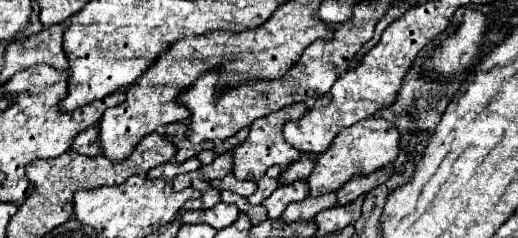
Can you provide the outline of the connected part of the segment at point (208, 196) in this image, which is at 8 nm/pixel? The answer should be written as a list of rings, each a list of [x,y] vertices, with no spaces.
[[[194,180],[194,182],[192,182],[192,188],[200,190],[202,196],[200,196],[198,200],[190,200],[190,202],[186,202],[186,204],[182,206],[182,210],[180,210],[178,216],[176,216],[178,222],[180,222],[182,212],[188,212],[188,210],[206,210],[206,208],[212,208],[214,204],[220,202],[220,192],[214,190],[214,188],[210,188],[208,182],[204,182],[204,180]]]

